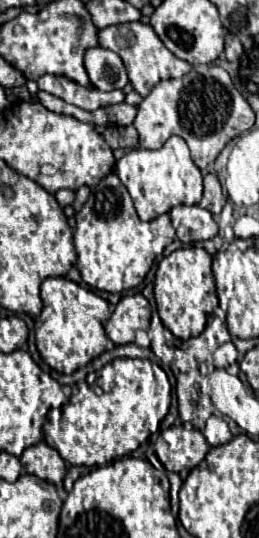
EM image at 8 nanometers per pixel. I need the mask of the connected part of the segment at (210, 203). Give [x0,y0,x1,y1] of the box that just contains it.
[200,174,224,214]

